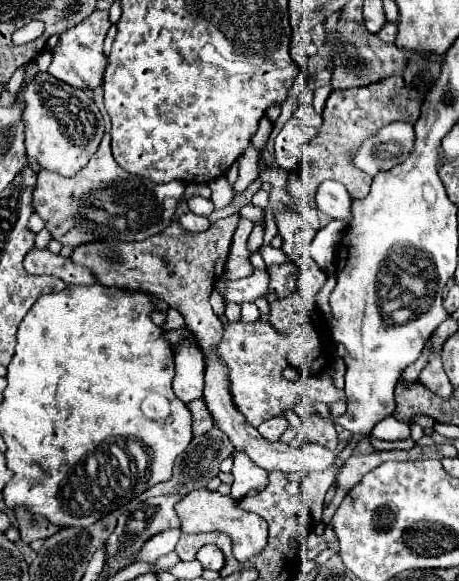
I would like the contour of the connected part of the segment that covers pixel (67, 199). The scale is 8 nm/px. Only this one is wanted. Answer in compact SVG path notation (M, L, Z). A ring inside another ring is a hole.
M105 133L97 153L75 177L63 177L45 169L39 169L37 173L37 187L33 193L35 213L45 221L51 237L63 245L75 247L97 239L143 241L173 223L175 209L179 205L179 199L173 197L173 189L185 189L187 185L183 181L157 185L149 179L123 171L113 159L109 143L111 139Z

